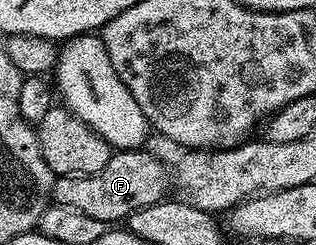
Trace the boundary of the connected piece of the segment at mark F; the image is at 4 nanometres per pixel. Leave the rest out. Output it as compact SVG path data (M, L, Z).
M138 149L136 151L114 150L113 155L94 175L59 175L53 180L52 202L59 205L71 205L74 209L83 209L87 217L95 217L95 221L103 221L107 225L117 225L120 221L128 220L131 213L139 209L147 209L147 205L155 205L166 198L165 195L171 187L171 171L161 164L157 155L152 155L149 149Z

